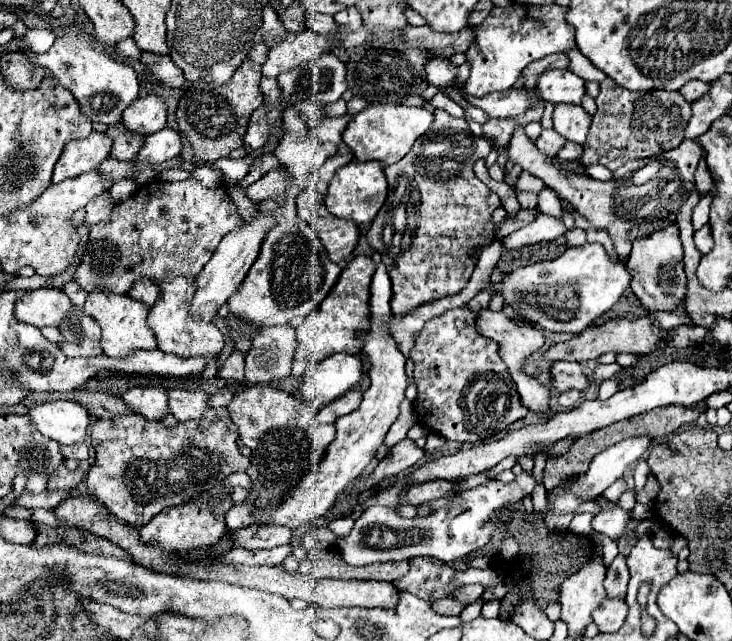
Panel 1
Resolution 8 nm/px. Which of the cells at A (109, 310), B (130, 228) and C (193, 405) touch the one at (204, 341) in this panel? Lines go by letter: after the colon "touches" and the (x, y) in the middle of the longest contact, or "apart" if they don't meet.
A: touches (151, 328)
B: touches (177, 274)
C: apart

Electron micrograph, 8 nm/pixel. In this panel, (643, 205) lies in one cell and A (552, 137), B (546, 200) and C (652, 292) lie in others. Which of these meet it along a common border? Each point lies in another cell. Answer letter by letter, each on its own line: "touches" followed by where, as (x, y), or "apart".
A: touches (540, 151)
B: touches (552, 191)
C: touches (644, 236)

